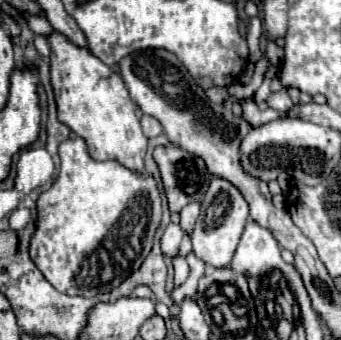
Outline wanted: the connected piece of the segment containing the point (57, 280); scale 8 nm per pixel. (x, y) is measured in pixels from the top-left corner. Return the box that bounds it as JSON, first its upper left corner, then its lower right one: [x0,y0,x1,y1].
[30,136,160,296]

